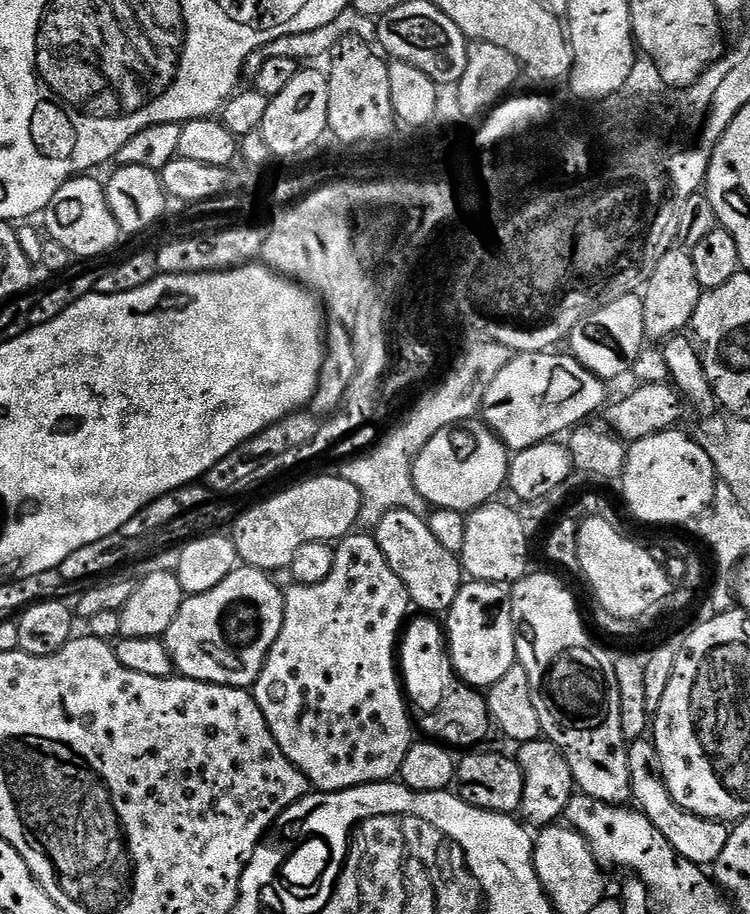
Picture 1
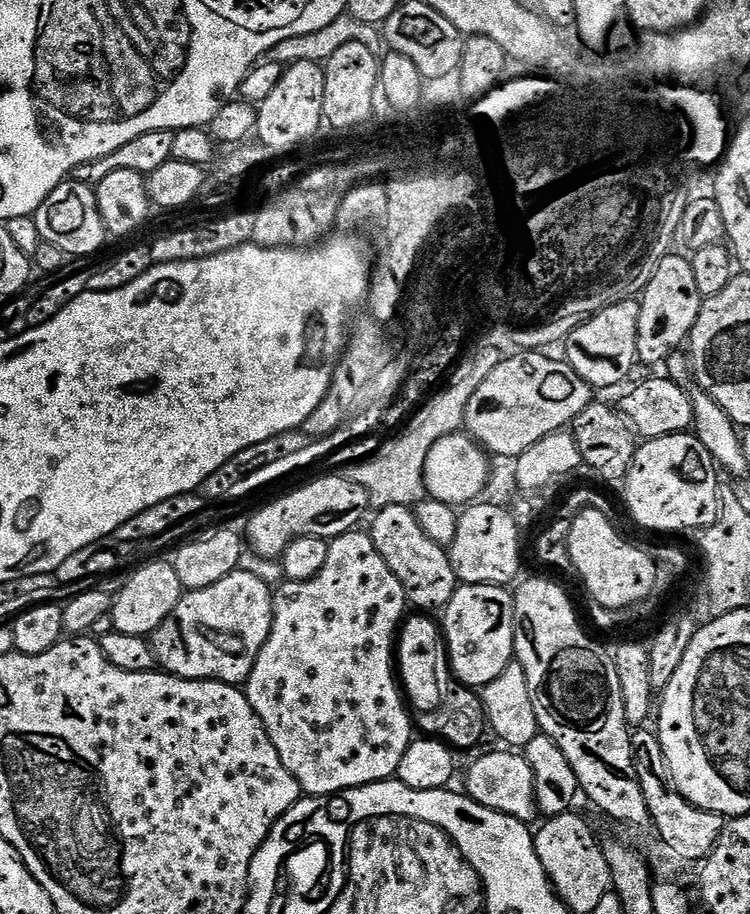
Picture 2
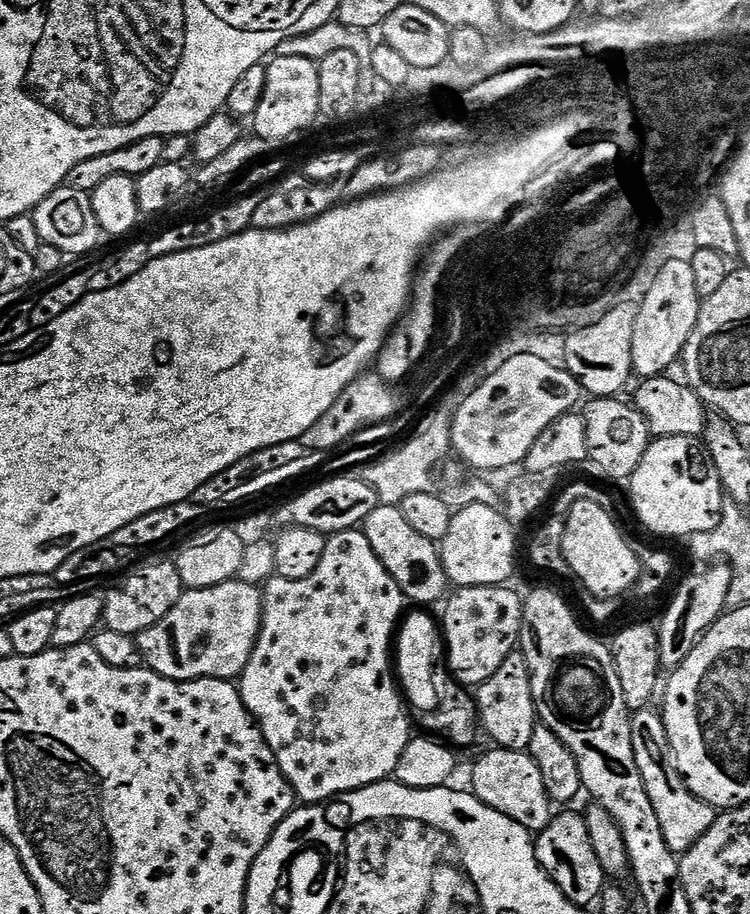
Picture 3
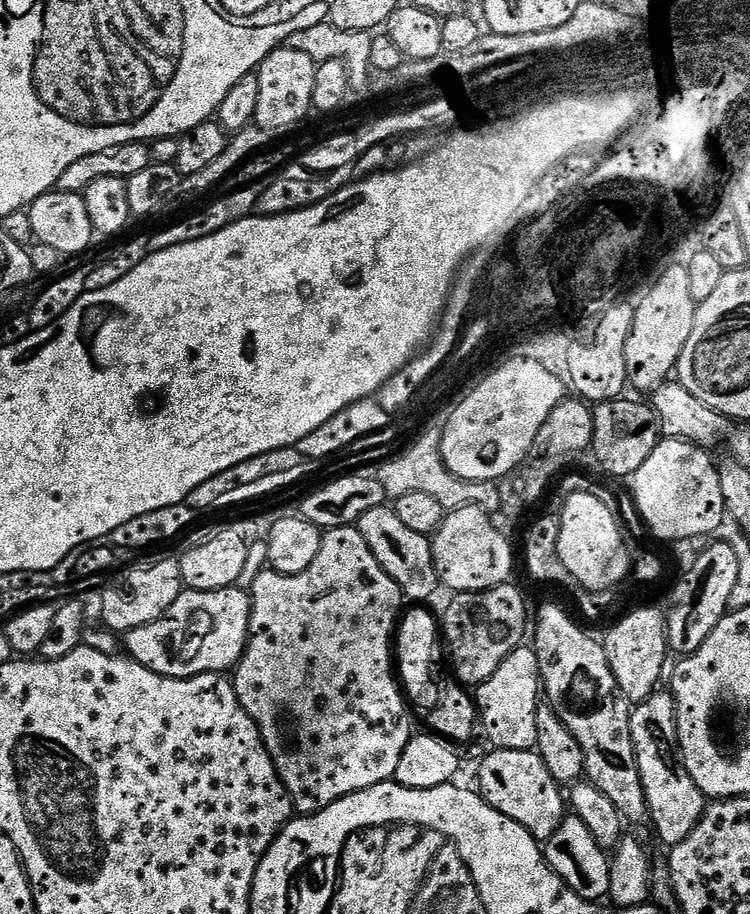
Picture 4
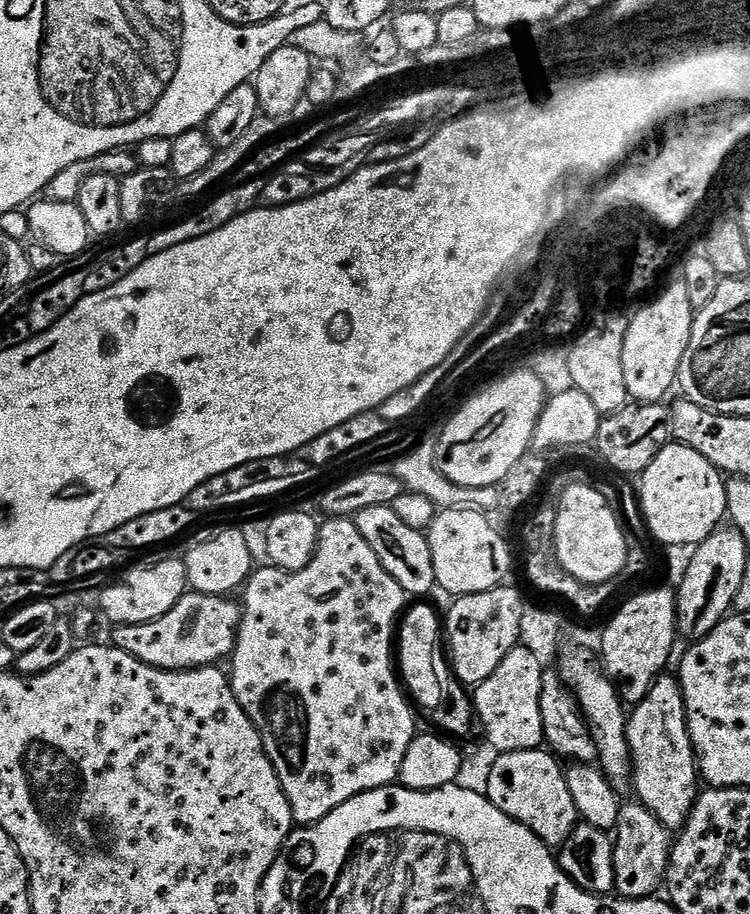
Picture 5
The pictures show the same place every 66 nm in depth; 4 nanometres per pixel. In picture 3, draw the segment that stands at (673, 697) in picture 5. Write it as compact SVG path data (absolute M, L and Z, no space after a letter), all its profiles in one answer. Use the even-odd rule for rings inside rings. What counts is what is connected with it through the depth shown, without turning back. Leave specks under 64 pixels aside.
M645 710L632 716L634 762L638 774L642 774L642 782L646 782L646 794L650 794L654 814L658 814L658 826L662 826L662 838L666 838L666 846L670 846L672 852L682 854L686 850L690 850L690 846L694 846L694 842L698 842L698 838L702 838L702 834L706 834L706 830L710 830L710 826L714 826L718 810L714 806L702 802L702 798L698 798L686 786L686 782L680 777L680 771L676 769L675 760L672 759L672 747L670 747L670 738L666 734L664 717L659 711L652 711Z

